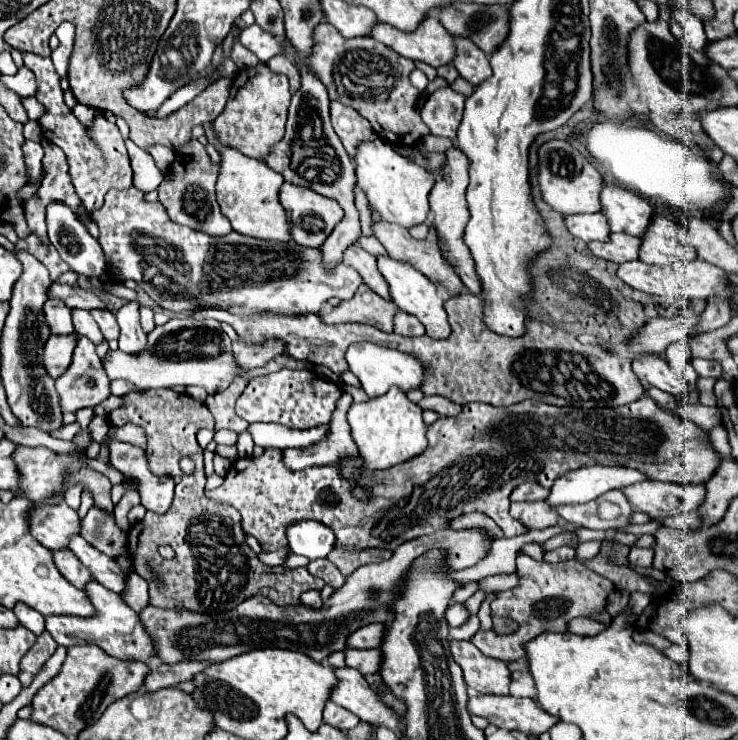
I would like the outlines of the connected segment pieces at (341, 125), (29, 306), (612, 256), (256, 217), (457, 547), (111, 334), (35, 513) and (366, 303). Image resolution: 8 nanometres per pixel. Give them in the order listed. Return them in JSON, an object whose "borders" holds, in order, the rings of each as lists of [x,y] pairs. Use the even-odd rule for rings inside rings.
{"borders":[[[[331,102],[331,122],[337,128],[337,136],[341,138],[345,150],[351,156],[355,154],[355,148],[359,142],[377,138],[371,124],[365,118],[361,118],[355,110],[349,110],[341,102]]],[[[15,250],[17,260],[23,264],[23,276],[19,276],[19,280],[15,282],[15,292],[11,296],[11,310],[9,316],[5,320],[5,328],[3,328],[3,336],[1,336],[1,380],[7,392],[7,400],[9,406],[13,410],[13,414],[17,416],[17,420],[23,426],[35,426],[41,428],[45,432],[51,432],[55,428],[61,426],[61,410],[49,410],[47,414],[43,414],[43,410],[35,410],[37,400],[35,400],[35,382],[43,384],[43,392],[47,394],[47,398],[51,398],[53,408],[57,408],[57,398],[53,392],[53,380],[47,376],[47,372],[37,366],[33,360],[27,360],[29,350],[25,348],[25,342],[37,342],[39,346],[45,344],[45,340],[49,338],[49,326],[43,320],[43,304],[47,300],[47,288],[51,286],[51,276],[47,272],[47,268],[33,258],[27,250]]],[[[611,232],[611,236],[609,236],[607,242],[591,242],[587,246],[589,246],[589,250],[595,256],[621,264],[621,262],[627,262],[627,260],[635,260],[637,258],[639,238]]],[[[205,122],[203,130],[209,144],[213,144],[221,154],[219,178],[217,178],[217,202],[221,206],[221,212],[229,218],[233,230],[255,238],[271,238],[281,242],[291,240],[289,226],[285,220],[285,210],[279,204],[279,196],[277,196],[281,184],[285,182],[283,176],[279,176],[275,170],[263,164],[263,160],[243,156],[243,152],[239,152],[237,148],[223,144],[215,134],[213,122]]],[[[465,528],[465,530],[439,530],[409,542],[403,542],[389,560],[383,560],[379,564],[367,564],[357,568],[355,572],[351,572],[345,580],[345,584],[341,588],[337,588],[325,602],[321,608],[311,608],[305,604],[293,604],[293,606],[275,606],[271,604],[271,600],[261,595],[255,595],[243,601],[237,608],[233,608],[231,612],[221,612],[221,614],[197,614],[197,612],[187,612],[187,608],[181,610],[163,610],[163,608],[155,608],[155,606],[145,606],[139,612],[139,620],[145,624],[147,634],[153,640],[153,648],[155,648],[155,658],[159,658],[161,662],[167,664],[175,664],[175,662],[183,662],[183,660],[199,660],[199,662],[223,662],[227,658],[233,658],[237,654],[255,650],[255,648],[285,648],[285,650],[295,650],[295,652],[303,652],[309,658],[313,658],[315,662],[325,660],[331,652],[335,650],[343,650],[345,648],[345,640],[351,632],[355,632],[357,628],[371,624],[371,622],[385,622],[391,620],[391,614],[387,612],[387,604],[391,604],[397,596],[397,584],[403,578],[403,574],[407,572],[407,568],[411,566],[411,562],[425,554],[431,548],[445,548],[447,554],[447,566],[451,570],[463,570],[469,566],[475,566],[479,560],[483,560],[489,552],[491,552],[491,544],[493,538],[481,530],[481,528]],[[371,588],[381,590],[381,594],[377,598],[369,596],[367,592]]],[[[93,308],[93,310],[91,310],[91,316],[93,316],[95,322],[99,324],[103,336],[105,336],[107,340],[119,338],[119,326],[117,326],[117,320],[115,320],[115,316],[113,316],[111,310],[107,310],[107,308]]],[[[65,502],[35,504],[27,512],[29,532],[47,548],[67,548],[69,536],[79,534],[79,516]]],[[[361,284],[351,300],[341,302],[339,306],[331,308],[329,314],[321,314],[321,318],[327,324],[365,322],[381,330],[393,330],[395,314],[397,314],[395,302],[381,298],[371,288],[367,288],[367,284]]]]}

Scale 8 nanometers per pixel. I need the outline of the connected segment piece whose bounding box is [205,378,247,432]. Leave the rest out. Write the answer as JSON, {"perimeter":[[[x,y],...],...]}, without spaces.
{"perimeter":[[[239,378],[227,390],[207,396],[205,404],[215,416],[215,420],[219,420],[219,428],[231,428],[237,432],[243,432],[247,428],[247,422],[235,414],[235,400],[241,396],[245,386],[247,386],[247,378]]]}

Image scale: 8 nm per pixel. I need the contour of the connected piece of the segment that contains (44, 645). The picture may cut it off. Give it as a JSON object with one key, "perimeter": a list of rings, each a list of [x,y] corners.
{"perimeter":[[[45,630],[37,642],[33,644],[33,648],[27,652],[27,656],[23,656],[21,660],[21,672],[19,672],[19,680],[23,684],[23,688],[29,688],[33,678],[41,672],[41,668],[45,666],[45,662],[53,656],[53,652],[57,650],[55,640],[51,640],[51,634]]]}

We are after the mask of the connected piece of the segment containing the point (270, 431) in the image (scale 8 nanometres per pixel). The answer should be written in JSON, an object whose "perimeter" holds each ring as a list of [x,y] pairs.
{"perimeter":[[[251,424],[247,432],[251,432],[253,442],[263,448],[303,448],[309,444],[317,444],[327,436],[329,424],[321,424],[321,428],[311,430],[293,430],[281,424]]]}

